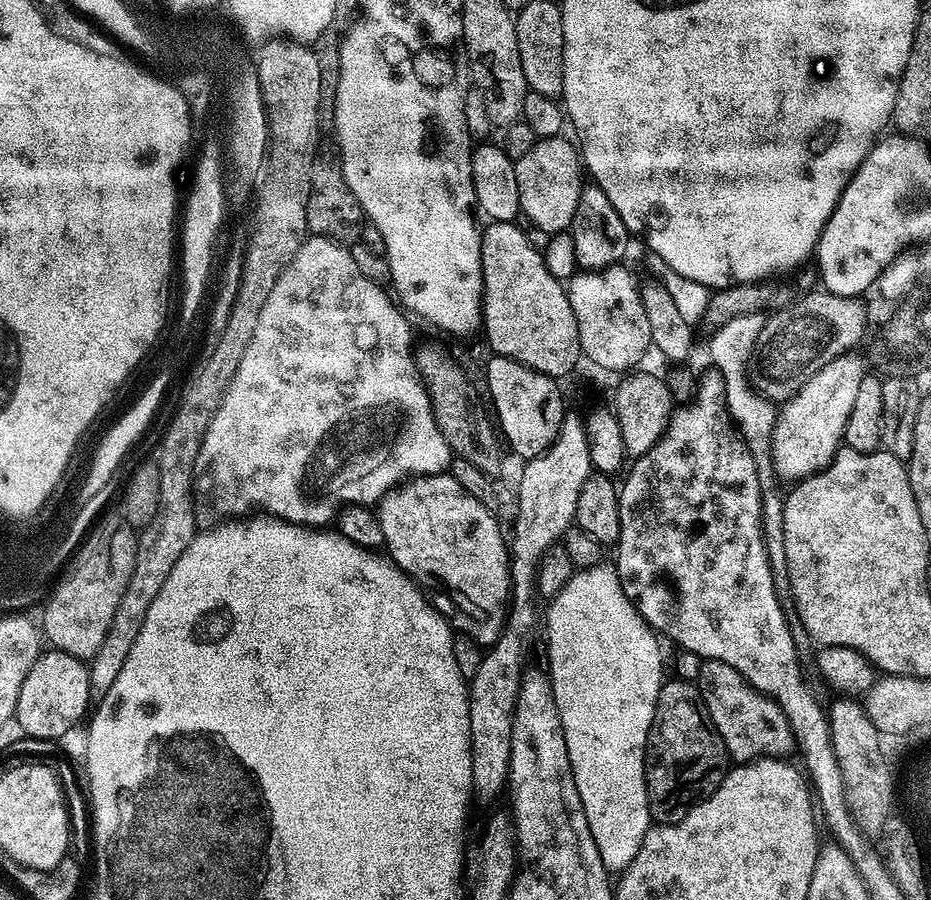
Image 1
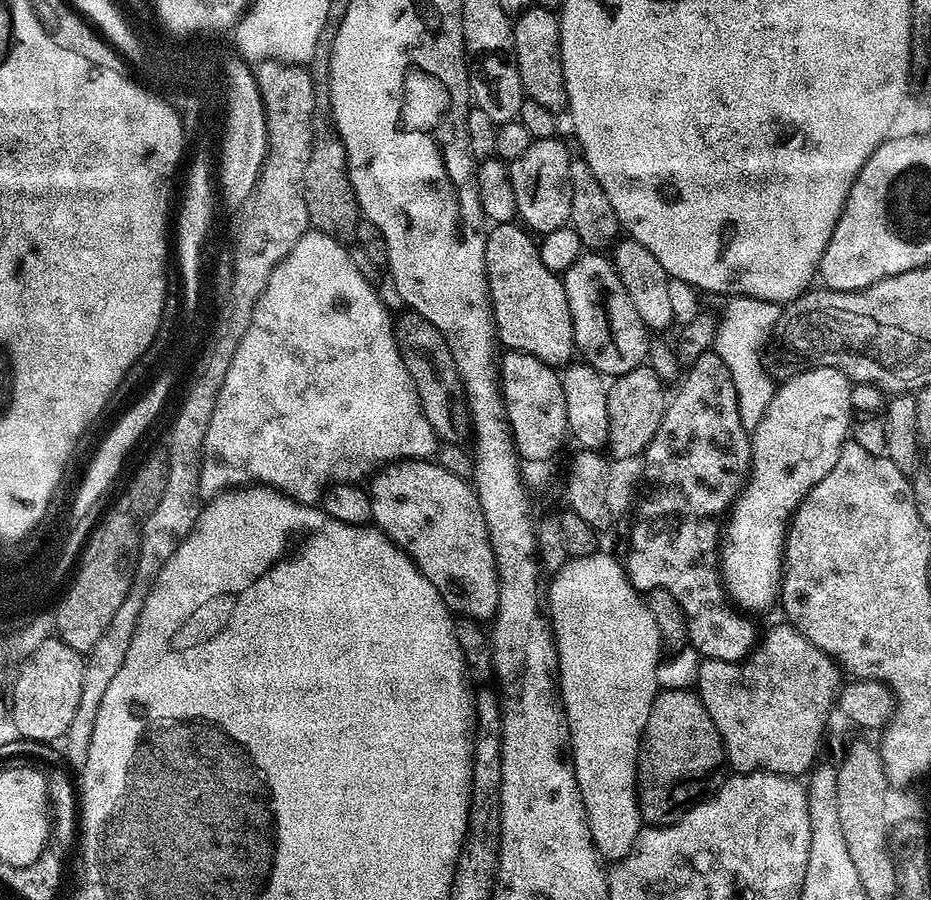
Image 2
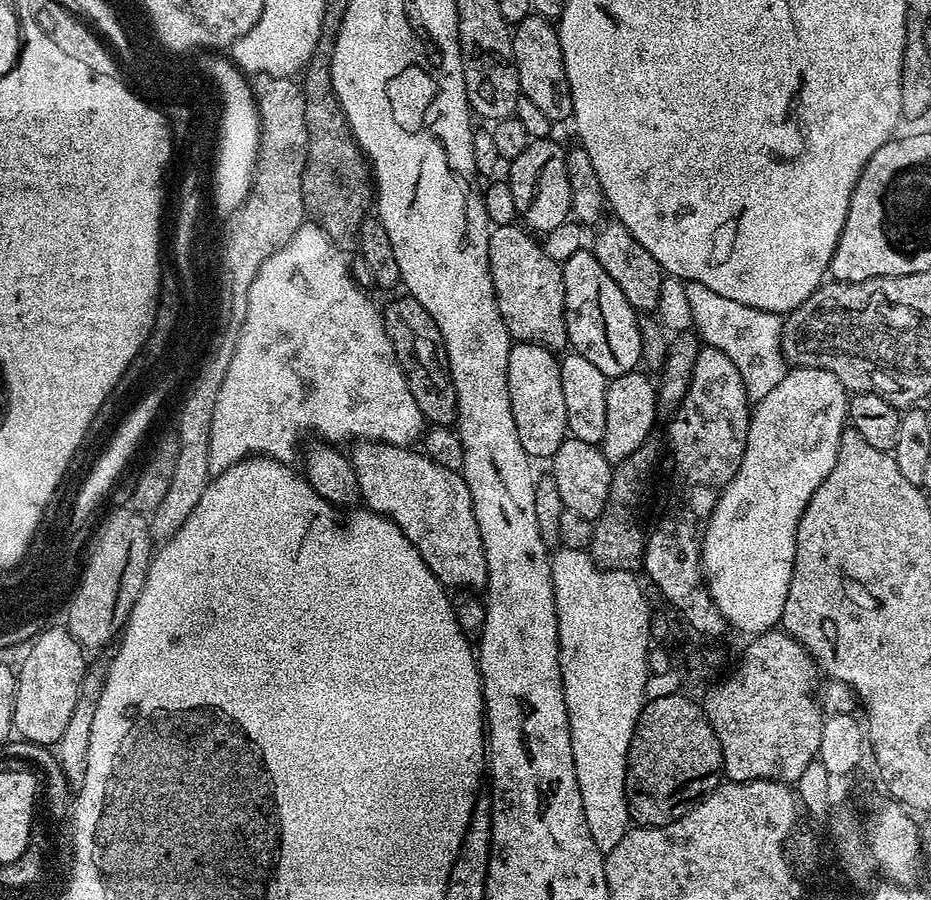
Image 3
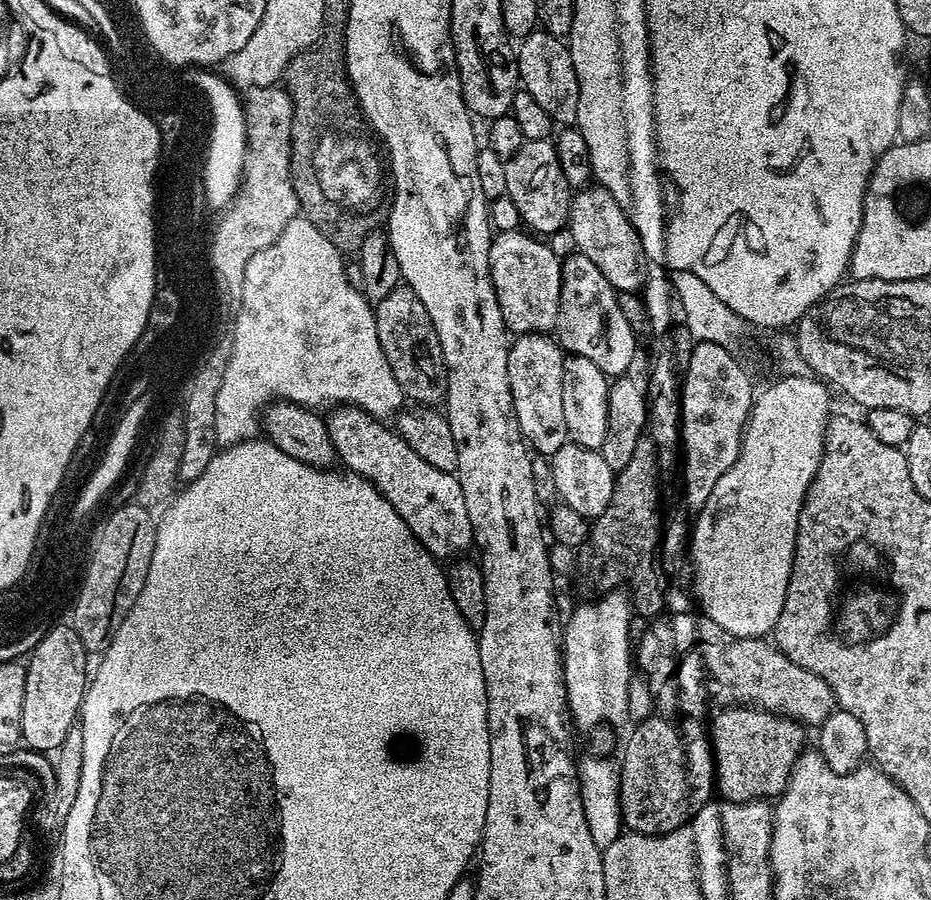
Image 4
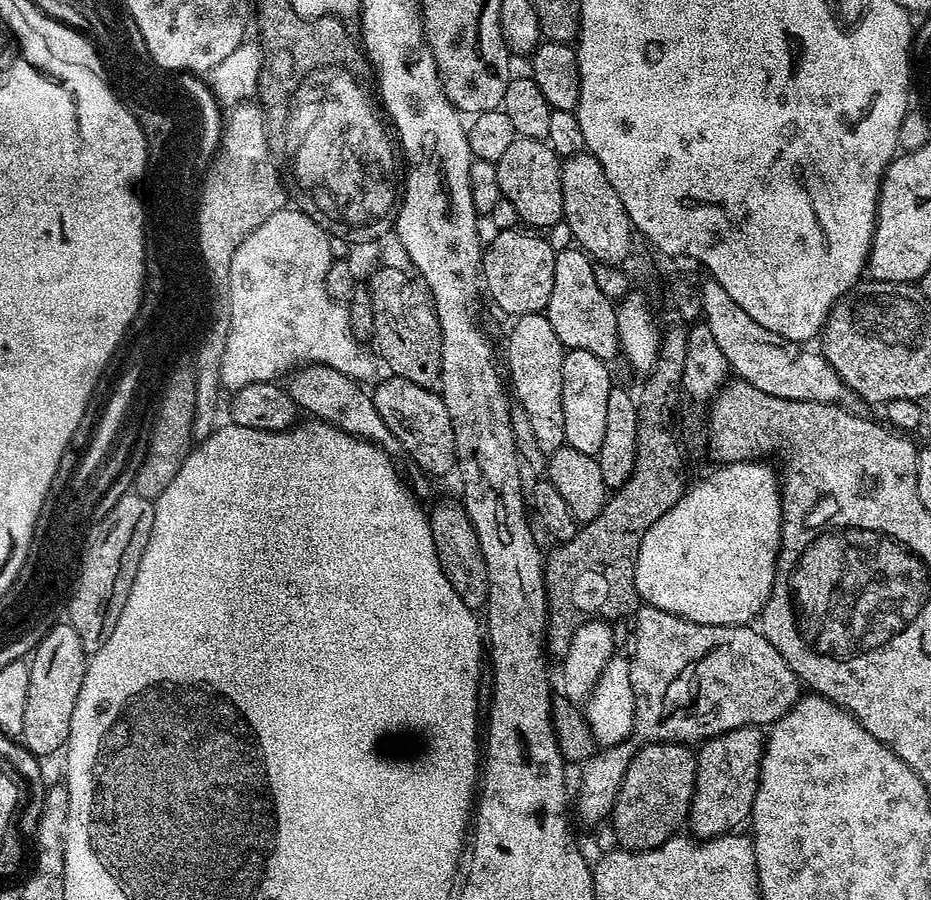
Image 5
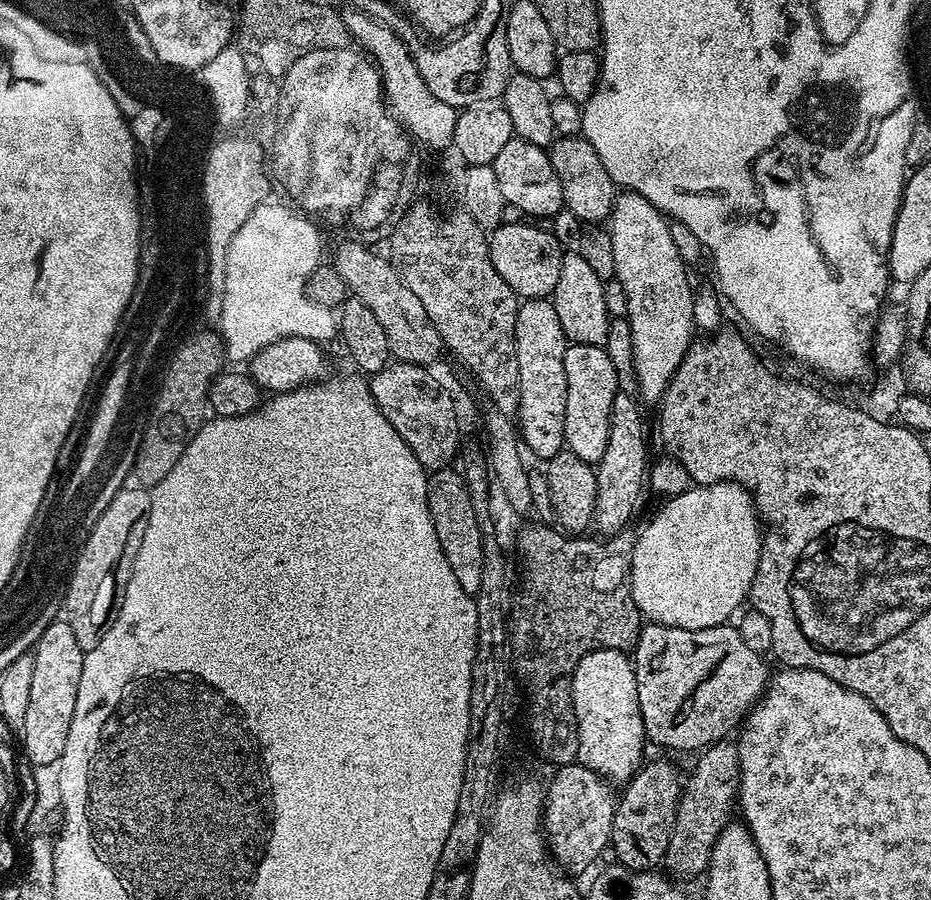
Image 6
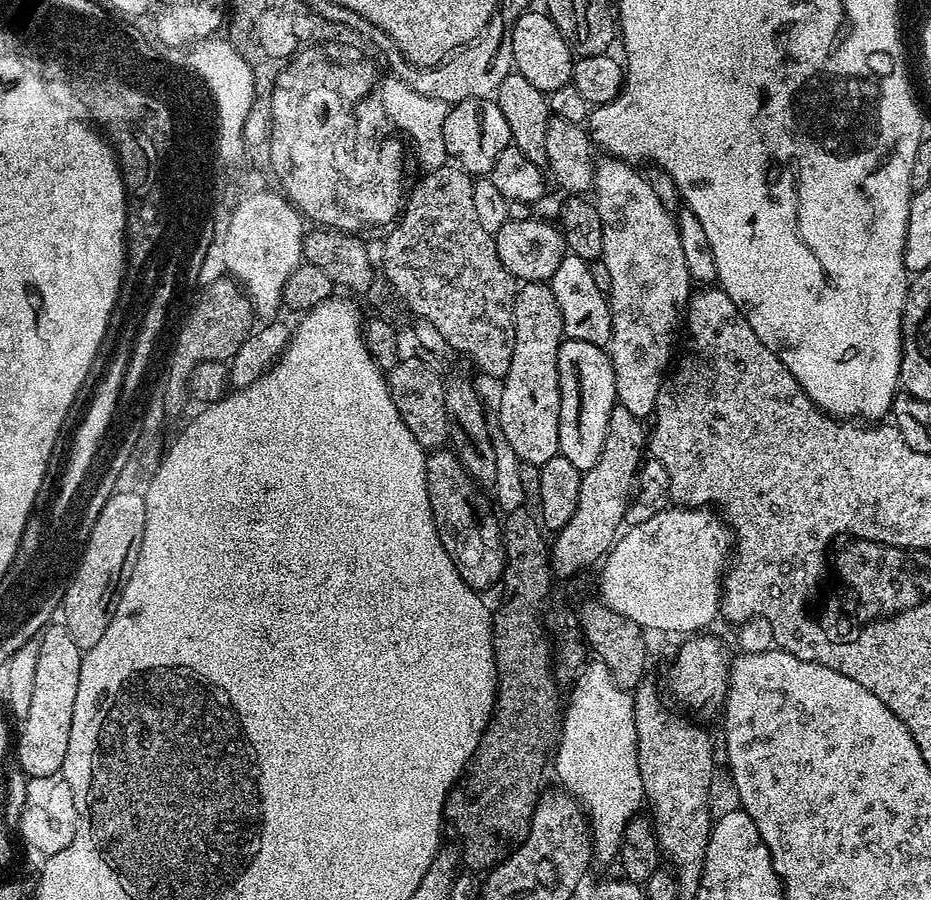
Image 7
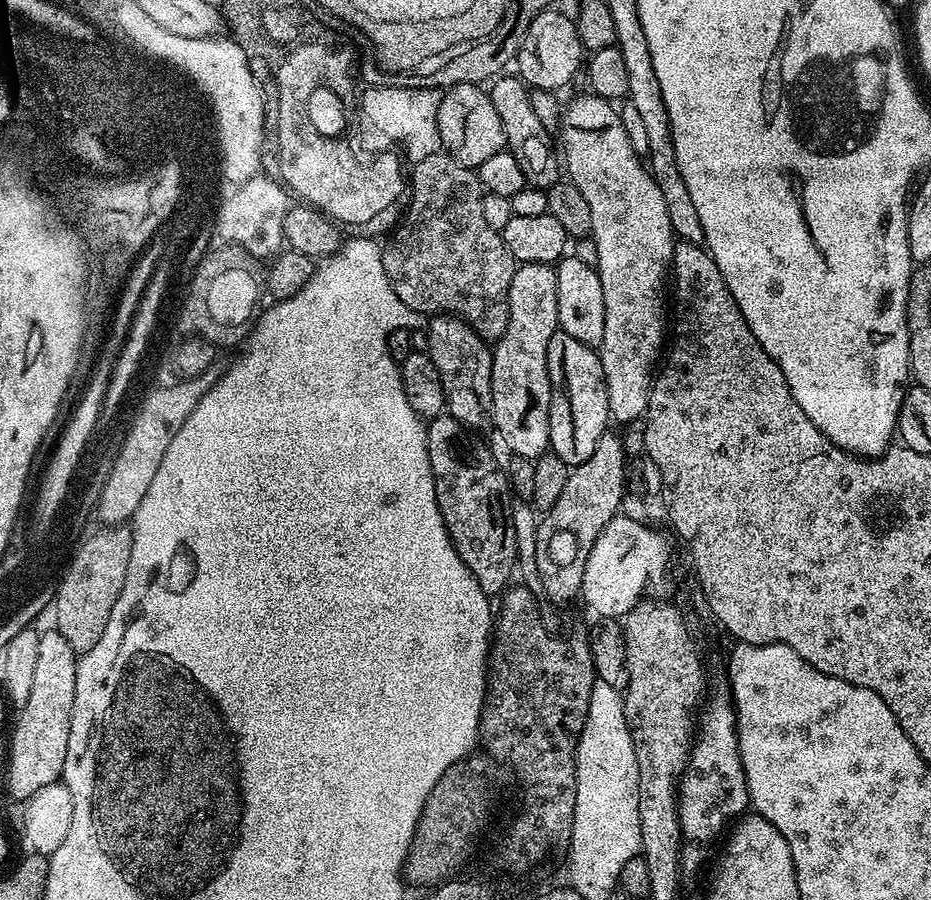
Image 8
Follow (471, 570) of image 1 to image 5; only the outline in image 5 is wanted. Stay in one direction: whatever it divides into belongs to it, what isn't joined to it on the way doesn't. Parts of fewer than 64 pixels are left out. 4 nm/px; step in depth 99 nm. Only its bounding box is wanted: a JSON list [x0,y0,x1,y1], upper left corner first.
[286,362,389,442]

